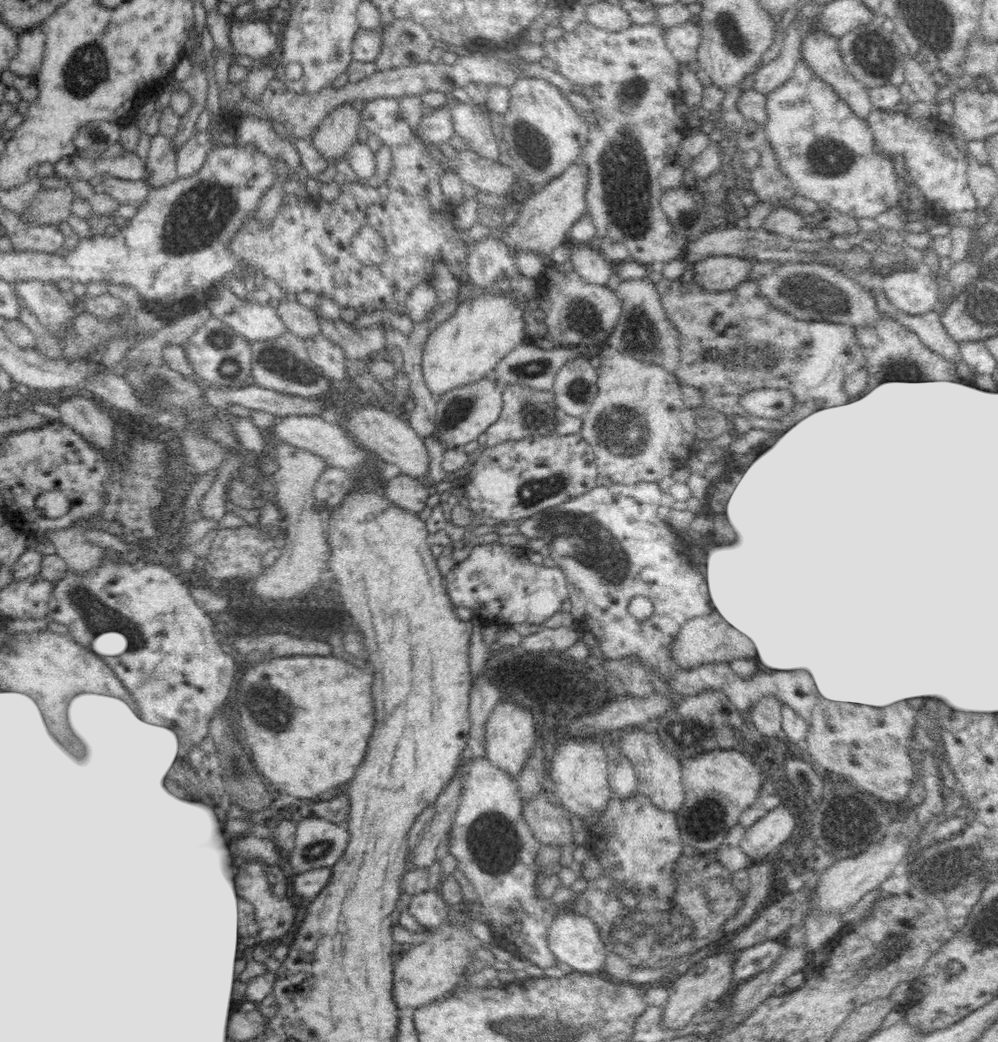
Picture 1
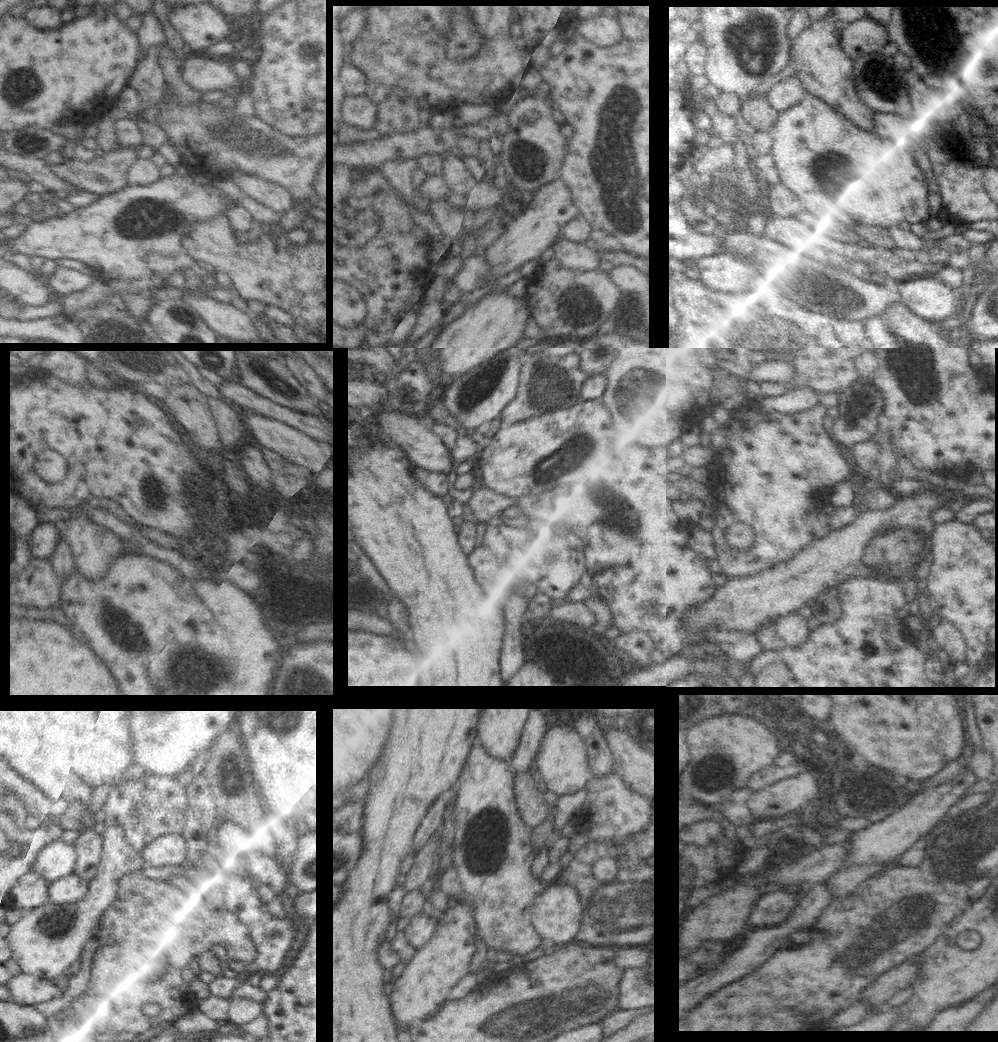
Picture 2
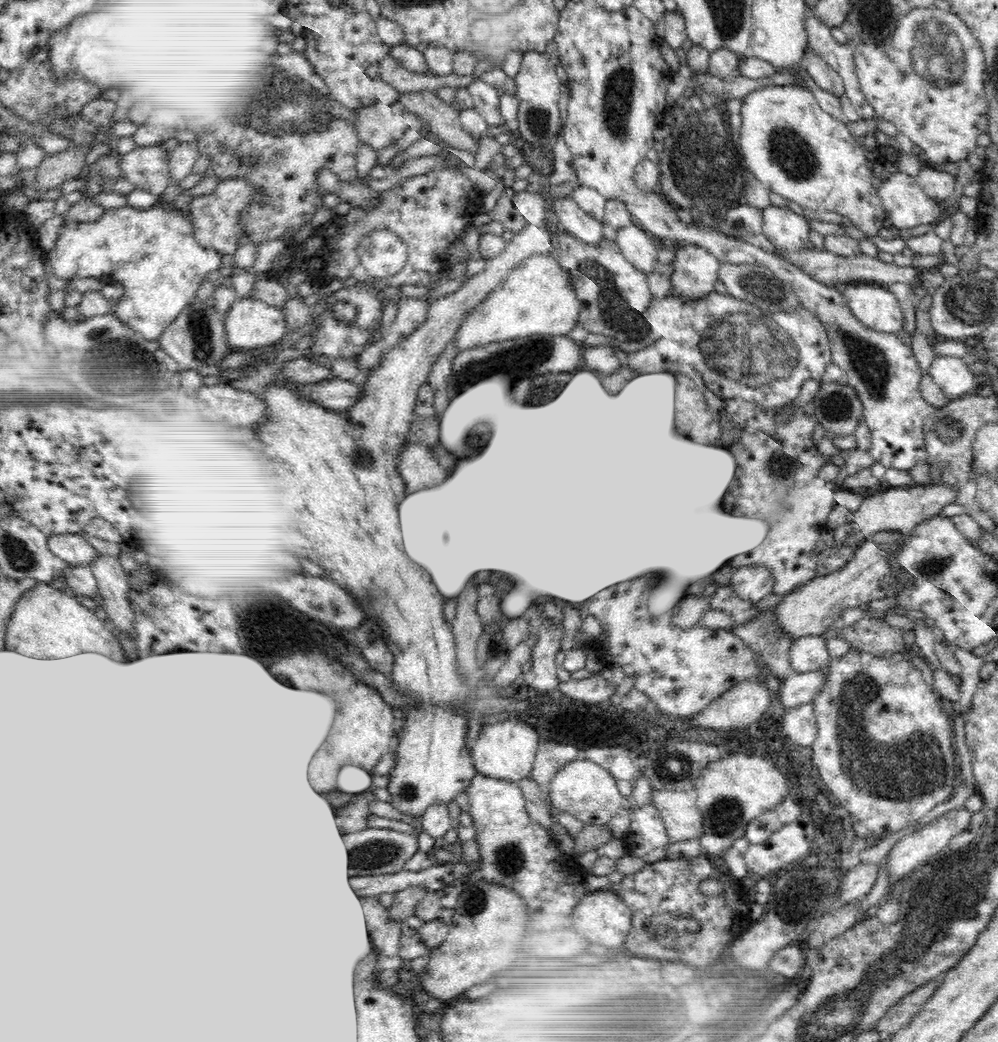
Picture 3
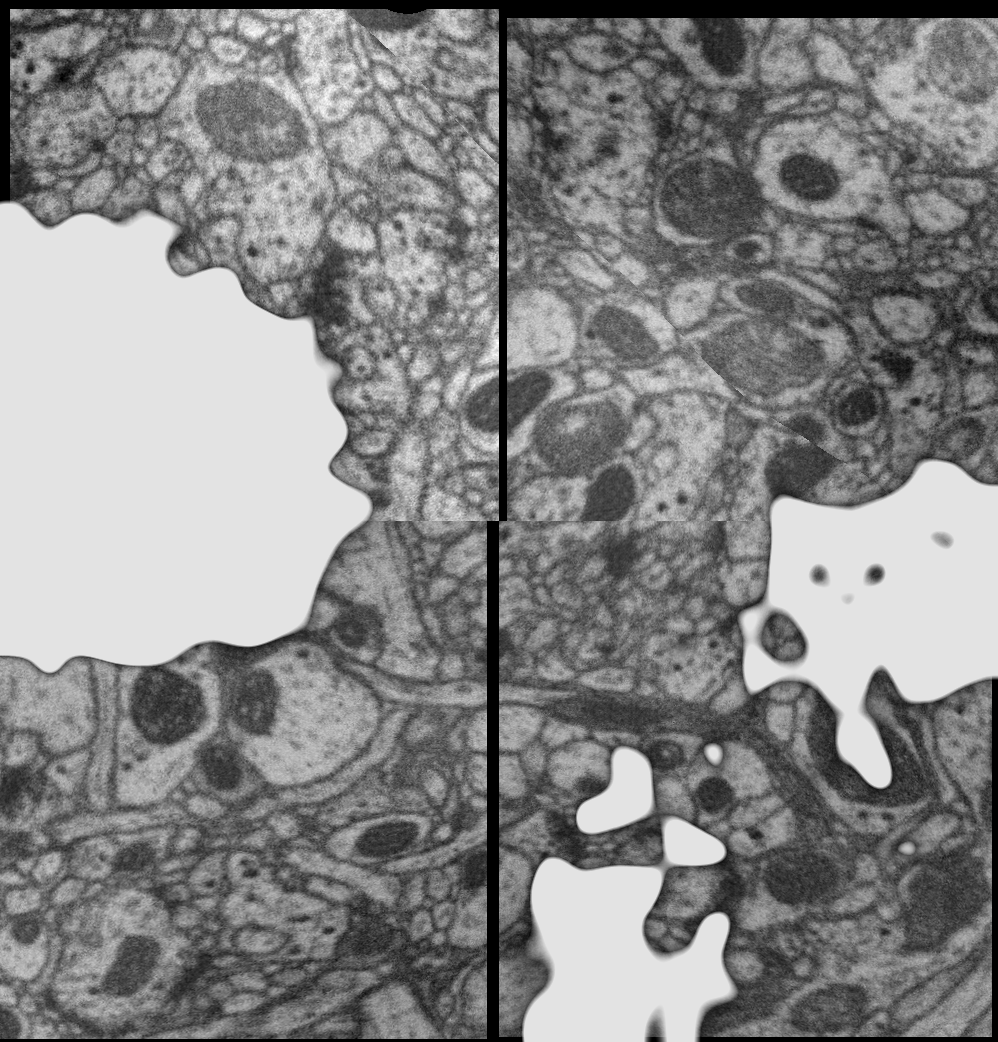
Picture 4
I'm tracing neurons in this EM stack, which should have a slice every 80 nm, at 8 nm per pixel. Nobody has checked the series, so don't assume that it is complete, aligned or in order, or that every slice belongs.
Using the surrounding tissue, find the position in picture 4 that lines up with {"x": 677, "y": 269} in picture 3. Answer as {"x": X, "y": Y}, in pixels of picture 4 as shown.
{"x": 679, "y": 291}

